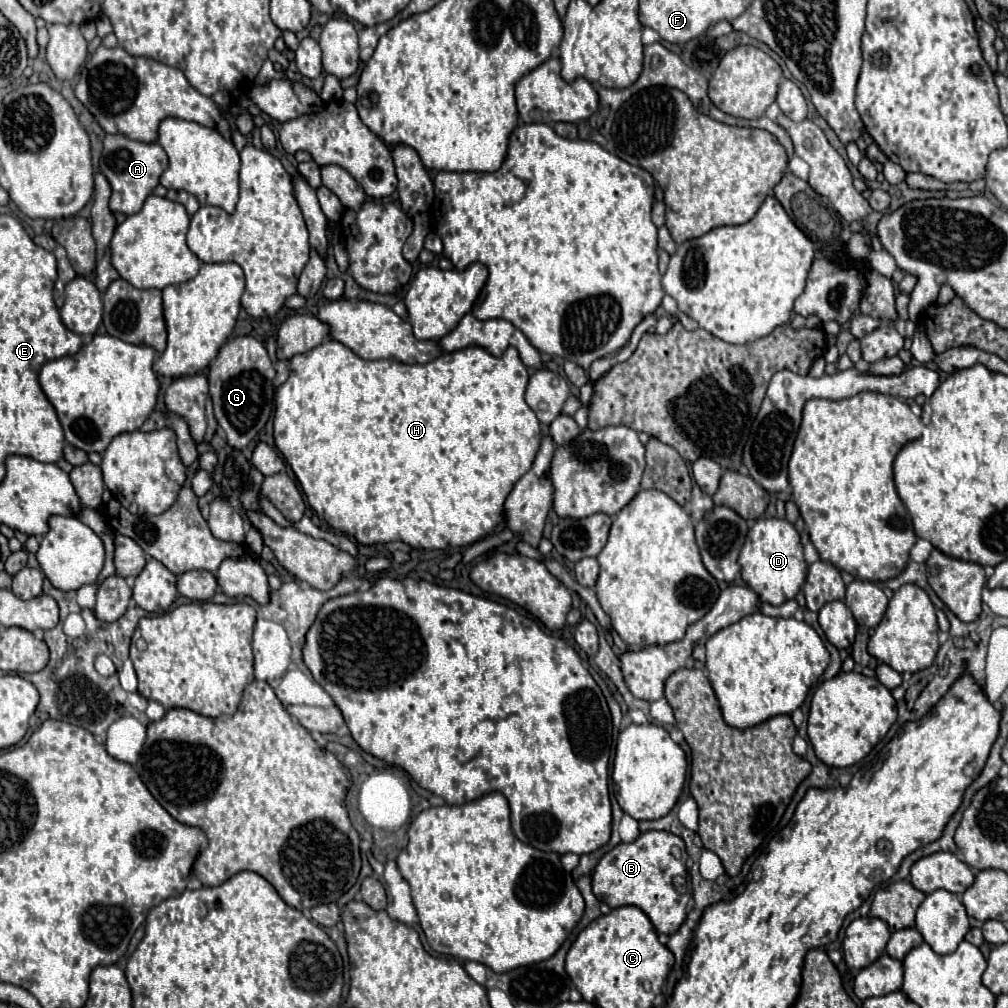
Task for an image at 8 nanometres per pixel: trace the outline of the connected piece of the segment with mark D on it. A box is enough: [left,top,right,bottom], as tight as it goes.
[738,517,806,605]

